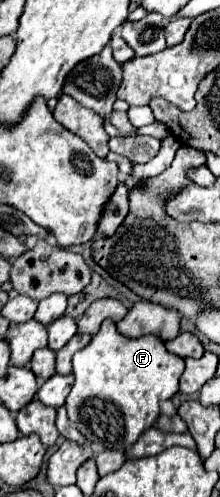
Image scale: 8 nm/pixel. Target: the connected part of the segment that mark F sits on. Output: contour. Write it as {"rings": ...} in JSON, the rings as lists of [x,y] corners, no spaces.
{"rings":[[[104,320],[98,334],[92,336],[90,344],[72,356],[76,382],[72,392],[66,398],[66,410],[70,424],[80,430],[92,444],[110,448],[110,450],[126,450],[130,448],[142,432],[154,426],[160,416],[160,402],[172,398],[178,392],[178,380],[184,372],[184,360],[164,348],[164,342],[156,336],[140,336],[126,338],[116,330],[112,320]]]}

